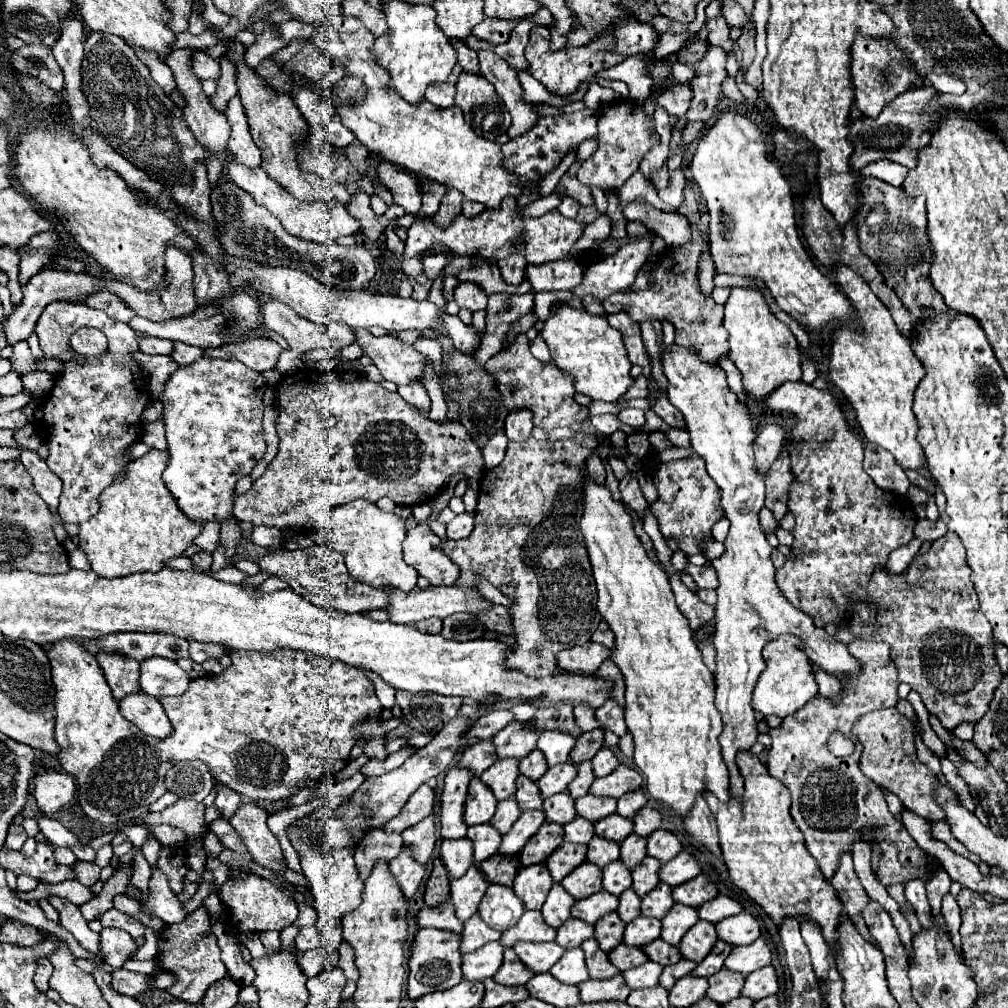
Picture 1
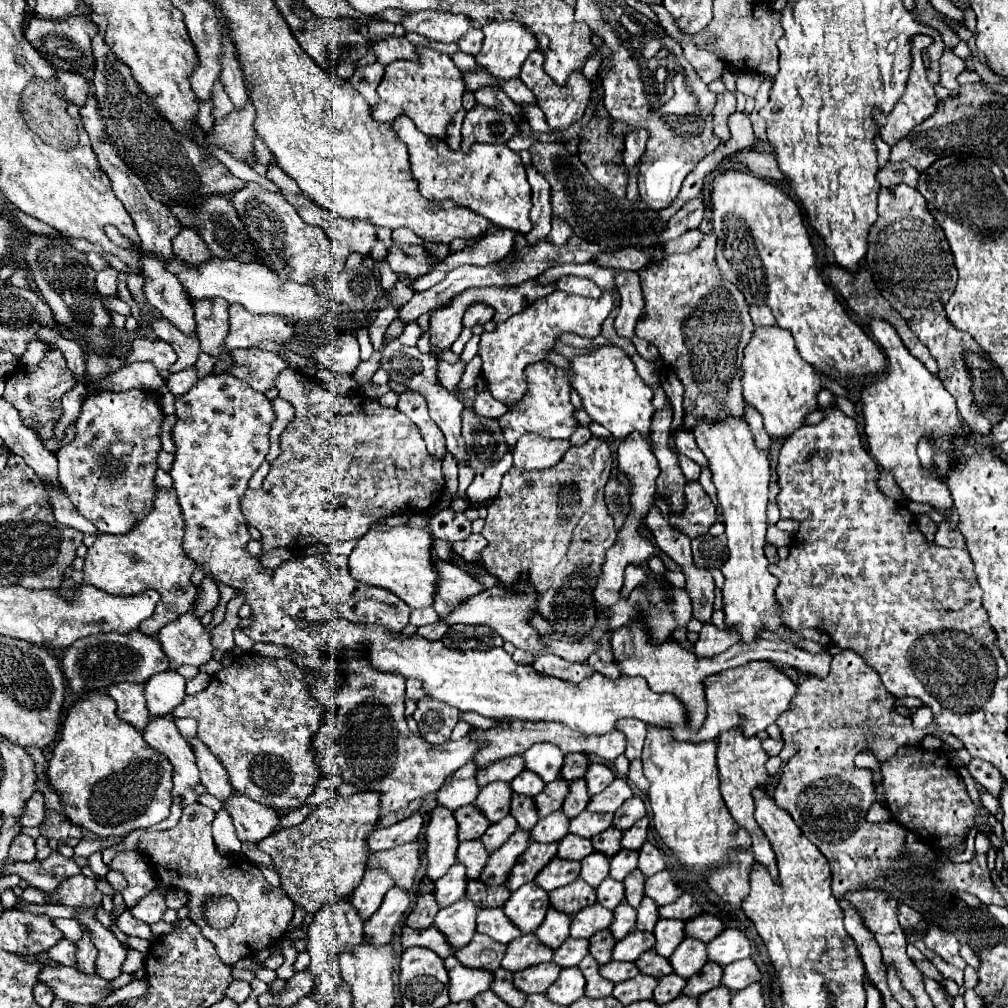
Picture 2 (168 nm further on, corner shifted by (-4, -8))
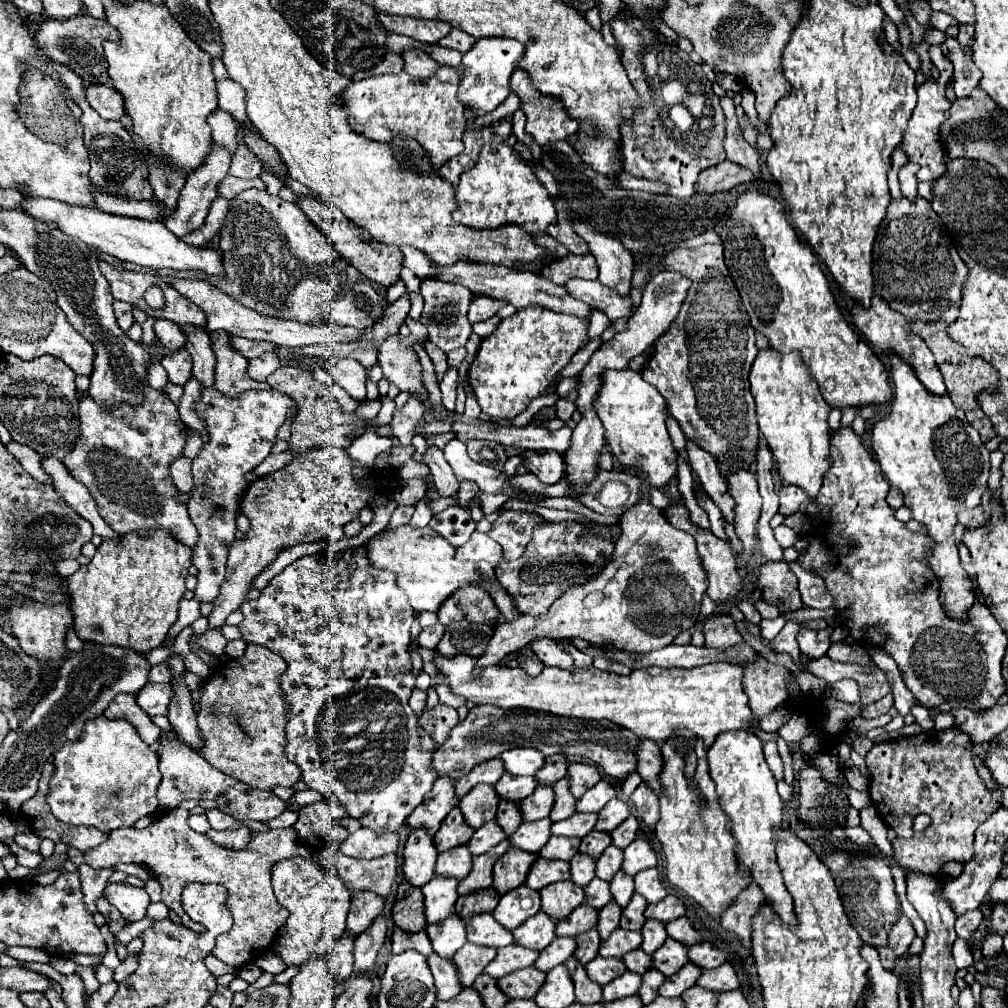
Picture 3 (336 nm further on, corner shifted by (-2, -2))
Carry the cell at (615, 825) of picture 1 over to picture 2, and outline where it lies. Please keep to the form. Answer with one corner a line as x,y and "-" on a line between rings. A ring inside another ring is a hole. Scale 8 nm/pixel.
608,828
608,830
604,830
592,838
594,850
602,852
606,856
614,856
622,848
620,842
622,842
622,832
618,828

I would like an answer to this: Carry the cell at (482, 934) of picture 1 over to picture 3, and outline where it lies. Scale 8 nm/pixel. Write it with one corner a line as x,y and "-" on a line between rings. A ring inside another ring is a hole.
464,944
452,958
458,976
460,976
460,986
462,988
470,988
472,982
476,980
476,976
480,976
484,972
484,968
488,966
490,960
494,960
496,950
492,948
484,948
484,946
474,946
474,944

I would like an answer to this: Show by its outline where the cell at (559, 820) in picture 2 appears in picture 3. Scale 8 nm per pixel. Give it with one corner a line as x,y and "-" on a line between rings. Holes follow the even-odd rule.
542,818
538,822
522,822
518,830
508,838
512,848
520,848
530,854
538,854
540,848
548,842
550,834
550,818

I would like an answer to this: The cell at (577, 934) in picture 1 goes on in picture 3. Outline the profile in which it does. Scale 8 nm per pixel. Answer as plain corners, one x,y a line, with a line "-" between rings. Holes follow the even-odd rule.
554,938
554,942
550,942
550,946
546,946
546,950
540,952
538,962
534,962
534,968
548,972
558,964
564,964
574,954
574,948
574,938

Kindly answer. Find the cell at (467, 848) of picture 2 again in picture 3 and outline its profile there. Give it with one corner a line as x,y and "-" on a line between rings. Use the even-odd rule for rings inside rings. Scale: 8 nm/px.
456,846
454,850
448,850
438,856
434,874
440,878
456,878
462,880
468,876
472,868
472,854
466,846

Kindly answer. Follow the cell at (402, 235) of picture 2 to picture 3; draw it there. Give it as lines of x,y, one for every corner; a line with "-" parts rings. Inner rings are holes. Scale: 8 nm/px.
402,246
402,254
404,254
404,266
410,268
420,282
438,278
438,272
430,266
430,260
422,252
414,250
412,246

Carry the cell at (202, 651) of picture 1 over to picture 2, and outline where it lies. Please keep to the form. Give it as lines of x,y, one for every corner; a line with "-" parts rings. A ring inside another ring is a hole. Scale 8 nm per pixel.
198,586
198,594
190,610
176,618
172,624
160,628
158,632
158,640
164,648
164,654
170,660
170,670
176,670
180,664
204,666
212,658
212,628
204,626
200,616
196,614
200,596
202,588

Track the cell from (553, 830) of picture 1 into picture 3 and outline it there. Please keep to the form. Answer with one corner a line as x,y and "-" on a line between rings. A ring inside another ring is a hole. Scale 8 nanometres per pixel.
518,848
506,850
506,854
502,854
502,858
498,858
498,862
494,864
492,888
498,890
498,894
502,896
508,890
522,886
534,860
536,860
536,854
524,854
524,850
518,850

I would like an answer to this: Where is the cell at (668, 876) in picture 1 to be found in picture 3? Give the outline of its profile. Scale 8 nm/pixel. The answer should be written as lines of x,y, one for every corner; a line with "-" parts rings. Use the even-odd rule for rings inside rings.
650,868
650,870
642,870
638,876
634,876
634,890
646,898
648,904
660,902
666,896
666,890
658,878
658,870

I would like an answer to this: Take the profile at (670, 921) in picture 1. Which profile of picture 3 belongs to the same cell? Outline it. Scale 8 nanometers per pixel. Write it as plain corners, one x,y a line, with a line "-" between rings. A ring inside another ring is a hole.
646,920
646,924
642,926
642,950
646,954
654,954
654,950
658,950
666,938
668,936
664,930
664,922

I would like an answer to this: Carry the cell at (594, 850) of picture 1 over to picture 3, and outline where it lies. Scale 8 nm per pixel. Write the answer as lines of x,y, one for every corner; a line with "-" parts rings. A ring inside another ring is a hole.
576,854
570,860
570,874
572,874
574,884
584,888
594,878
594,868
596,868
596,860
594,858
590,858
586,854

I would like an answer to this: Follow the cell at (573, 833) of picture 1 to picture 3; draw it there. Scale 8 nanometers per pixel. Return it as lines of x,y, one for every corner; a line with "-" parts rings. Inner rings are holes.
552,836
546,846
540,850
542,858
548,860
564,860
570,862
570,858
578,852
580,838
564,838
564,836

